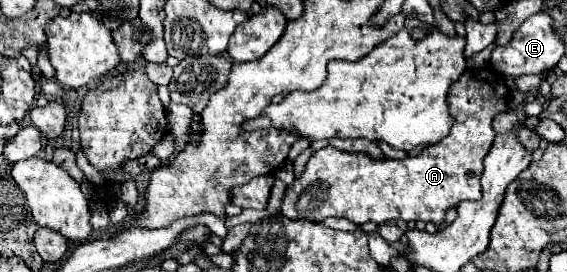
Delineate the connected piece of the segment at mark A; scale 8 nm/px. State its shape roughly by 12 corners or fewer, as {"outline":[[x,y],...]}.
{"outline":[[465,71],[451,133],[401,161],[319,149],[281,211],[441,225],[481,197],[503,75]]}

